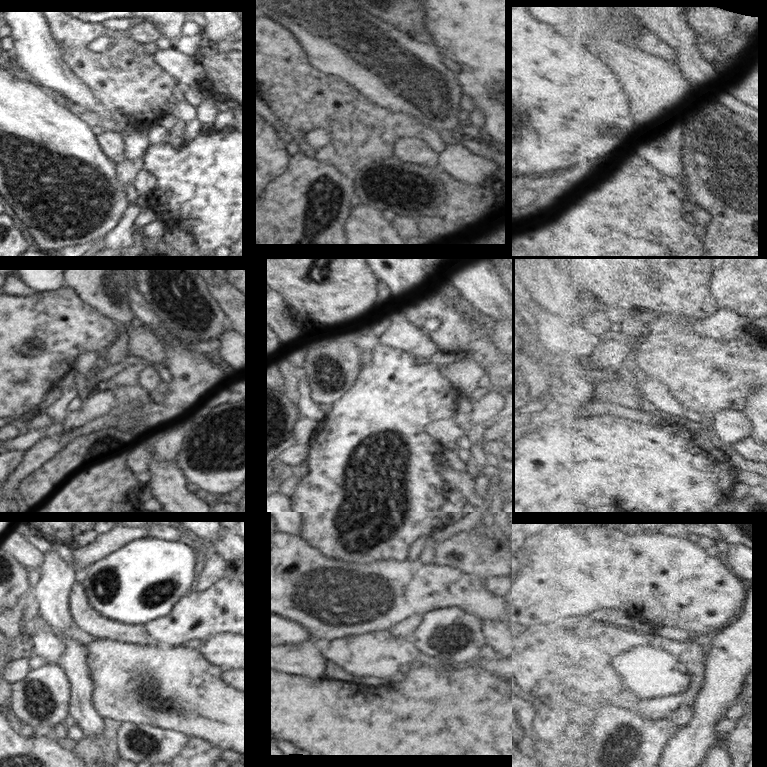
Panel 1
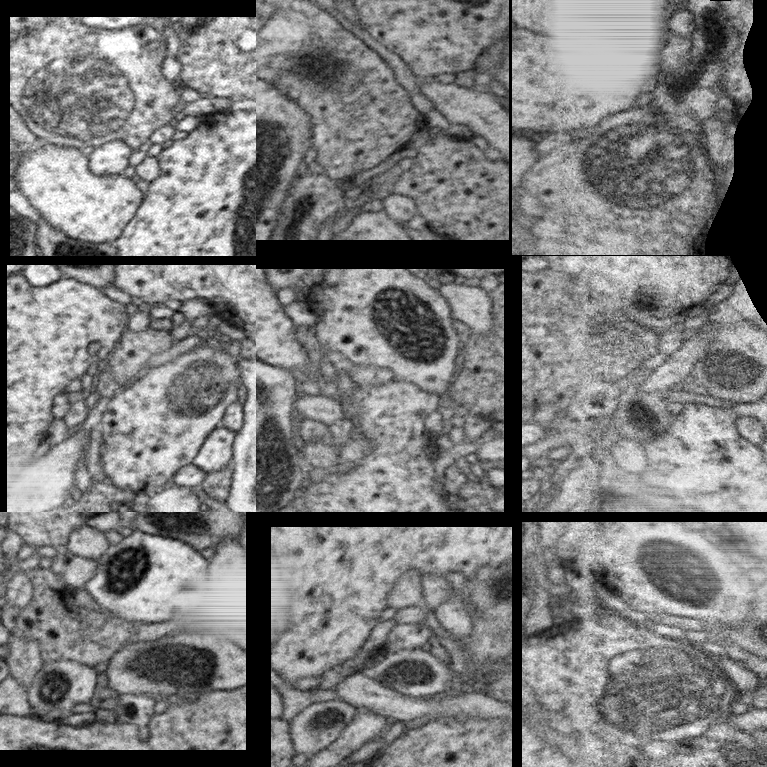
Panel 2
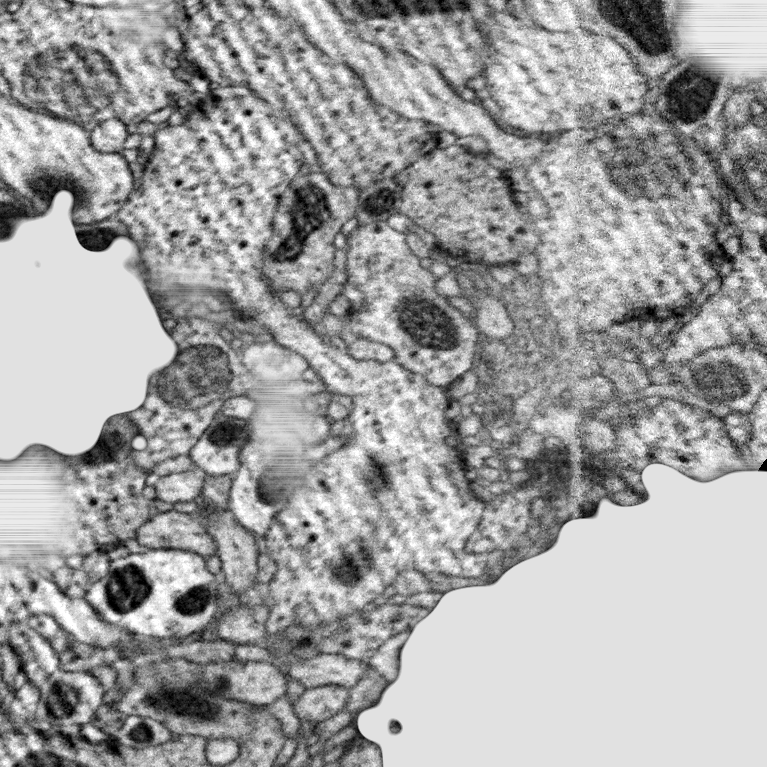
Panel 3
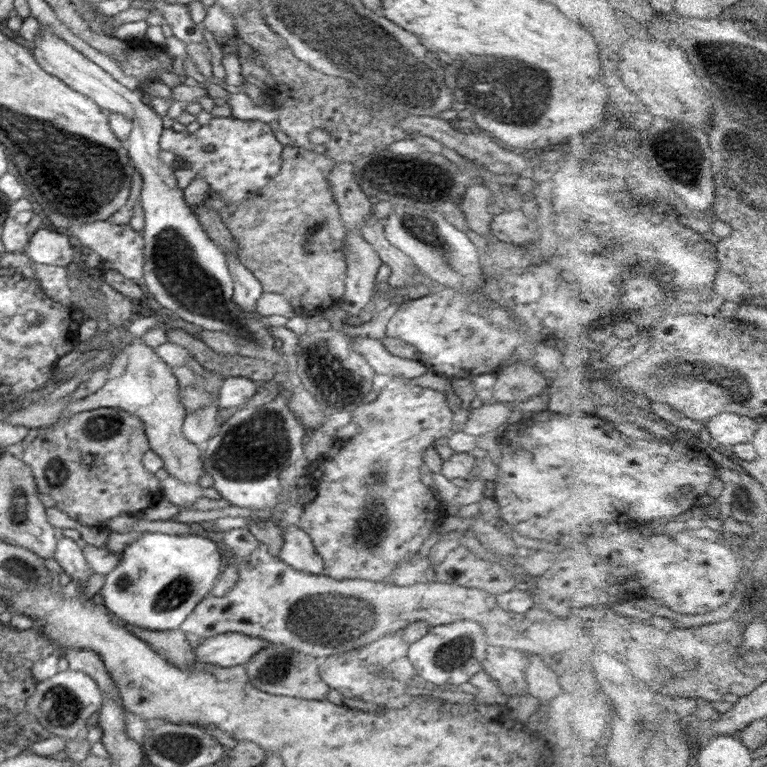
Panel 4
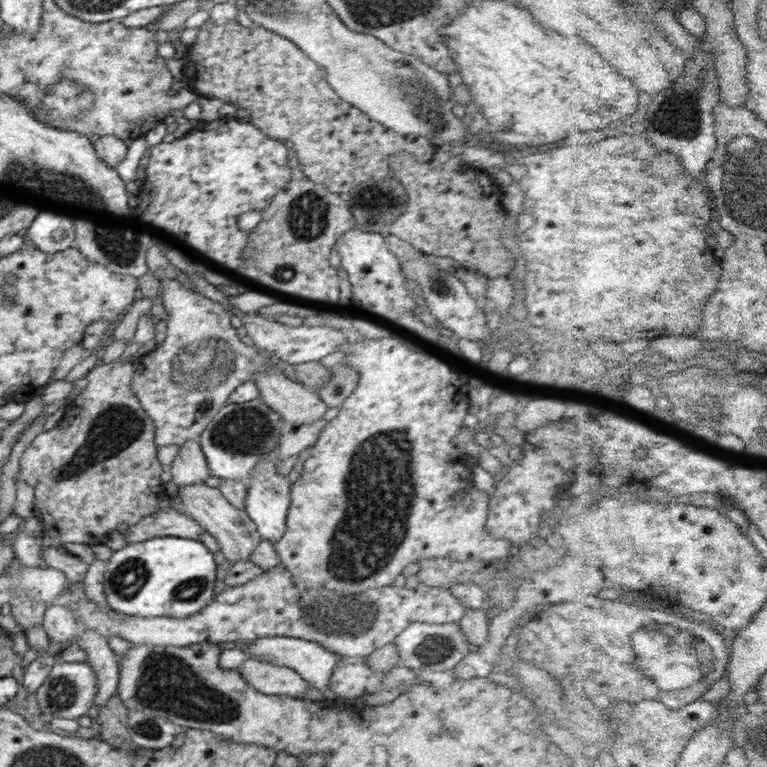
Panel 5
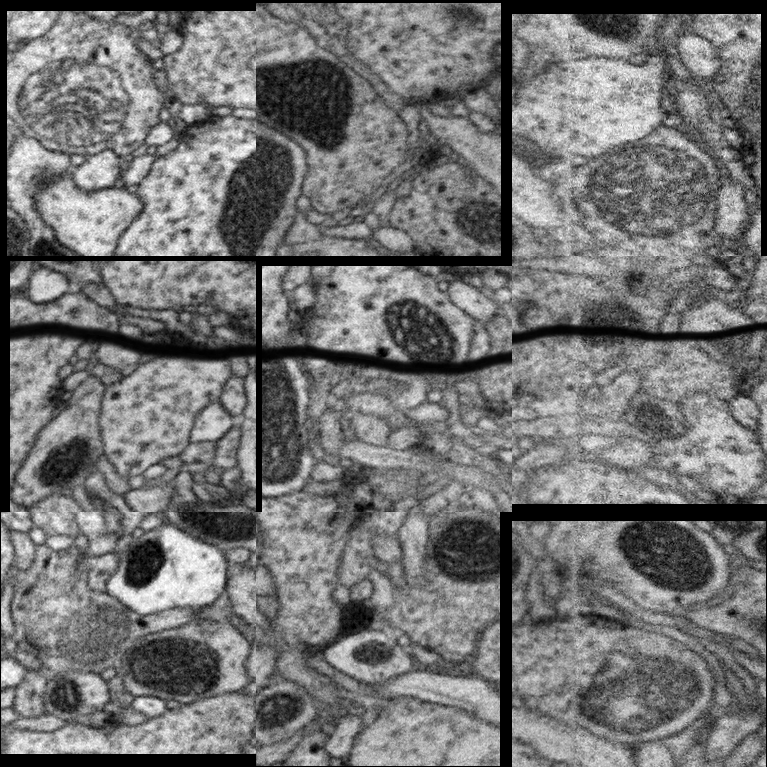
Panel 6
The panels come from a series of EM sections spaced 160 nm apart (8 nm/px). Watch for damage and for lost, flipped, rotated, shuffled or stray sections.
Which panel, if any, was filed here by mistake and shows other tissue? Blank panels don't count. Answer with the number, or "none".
none

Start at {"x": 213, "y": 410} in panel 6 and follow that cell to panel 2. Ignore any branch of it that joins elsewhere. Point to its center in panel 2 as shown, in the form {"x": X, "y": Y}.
{"x": 216, "y": 454}

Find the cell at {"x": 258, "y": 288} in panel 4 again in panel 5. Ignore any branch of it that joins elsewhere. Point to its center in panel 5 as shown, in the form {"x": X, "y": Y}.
{"x": 298, "y": 345}

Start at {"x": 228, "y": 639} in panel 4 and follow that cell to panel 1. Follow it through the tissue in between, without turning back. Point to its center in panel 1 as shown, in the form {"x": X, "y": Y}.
{"x": 229, "y": 651}

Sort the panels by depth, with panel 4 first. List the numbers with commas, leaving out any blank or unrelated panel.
4, 1, 5, 3, 2, 6

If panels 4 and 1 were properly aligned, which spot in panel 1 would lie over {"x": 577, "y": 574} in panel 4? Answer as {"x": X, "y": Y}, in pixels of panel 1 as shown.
{"x": 557, "y": 579}

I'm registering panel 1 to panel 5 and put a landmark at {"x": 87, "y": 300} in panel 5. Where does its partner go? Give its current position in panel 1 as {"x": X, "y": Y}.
{"x": 77, "y": 339}

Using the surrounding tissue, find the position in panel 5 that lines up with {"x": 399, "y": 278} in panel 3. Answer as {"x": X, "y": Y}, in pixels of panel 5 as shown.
{"x": 392, "y": 298}

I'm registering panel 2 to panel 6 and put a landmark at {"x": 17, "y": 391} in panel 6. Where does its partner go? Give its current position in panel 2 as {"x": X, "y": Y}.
{"x": 13, "y": 416}

